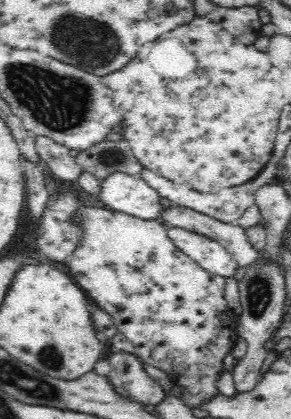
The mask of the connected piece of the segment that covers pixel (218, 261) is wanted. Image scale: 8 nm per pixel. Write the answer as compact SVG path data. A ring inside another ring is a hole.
M167 226L166 234L186 256L212 274L230 277L238 267L230 253L211 238L177 226Z

